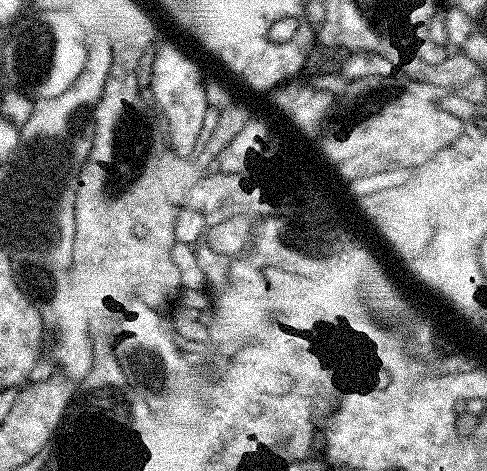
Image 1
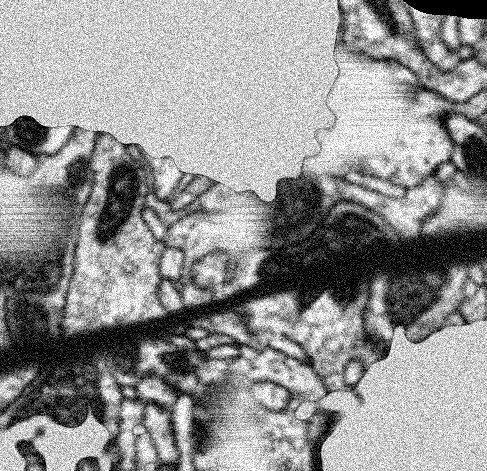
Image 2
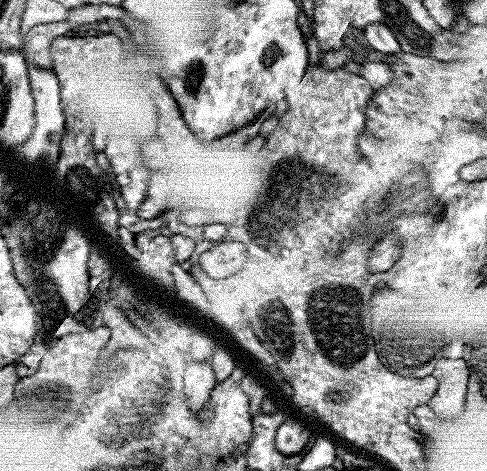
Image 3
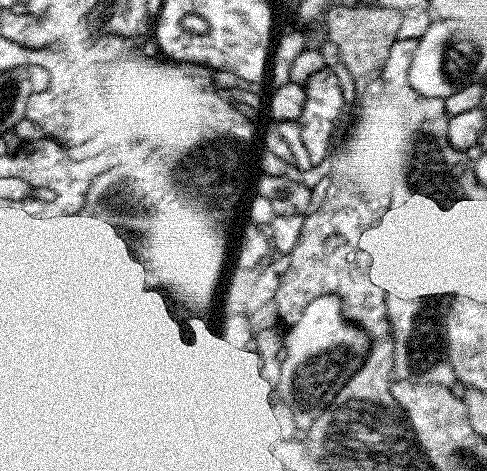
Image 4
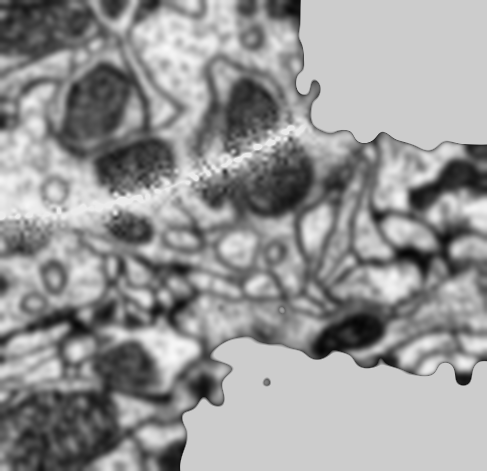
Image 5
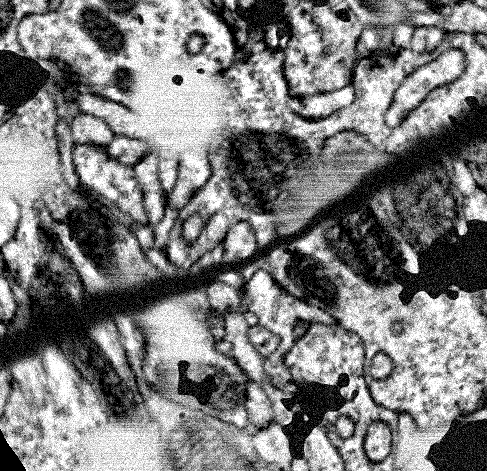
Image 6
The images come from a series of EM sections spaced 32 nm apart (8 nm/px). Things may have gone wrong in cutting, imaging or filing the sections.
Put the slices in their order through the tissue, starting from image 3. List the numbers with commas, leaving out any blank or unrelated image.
3, 6, 4, 5, 1, 2

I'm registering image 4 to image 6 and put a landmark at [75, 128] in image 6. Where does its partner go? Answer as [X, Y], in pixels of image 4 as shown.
[317, 57]

